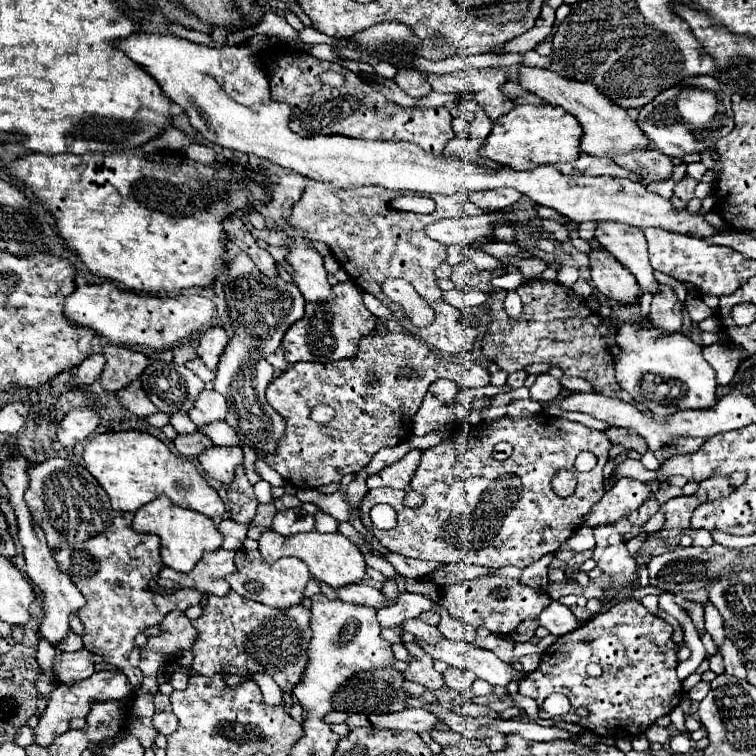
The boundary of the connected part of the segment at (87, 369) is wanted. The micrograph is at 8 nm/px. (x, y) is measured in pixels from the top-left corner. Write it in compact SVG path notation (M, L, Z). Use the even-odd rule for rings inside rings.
M96 354L96 356L90 356L86 358L78 370L76 370L76 376L74 376L74 384L76 386L82 386L82 384L90 384L96 380L96 376L102 374L102 368L106 364L106 358L102 354Z

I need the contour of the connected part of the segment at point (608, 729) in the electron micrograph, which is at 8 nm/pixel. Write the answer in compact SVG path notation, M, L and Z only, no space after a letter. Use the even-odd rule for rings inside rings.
M614 600L612 608L606 614L600 614L592 620L588 620L582 628L576 628L568 636L560 636L544 654L540 666L530 672L522 682L520 682L520 694L530 696L538 702L540 706L540 718L546 718L546 712L542 710L542 702L546 696L552 692L560 692L568 696L572 708L584 706L588 710L588 716L582 718L576 714L572 722L588 728L590 732L598 736L608 736L608 738L632 738L642 734L656 718L670 714L682 700L682 684L676 676L676 644L672 642L672 626L650 614L644 604L638 600ZM596 662L602 666L602 676L586 676L586 664Z

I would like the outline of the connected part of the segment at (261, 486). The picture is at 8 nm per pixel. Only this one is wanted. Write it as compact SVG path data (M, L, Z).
M258 482L256 486L254 486L254 492L256 492L256 498L258 498L258 502L272 502L272 486L268 484L268 482Z

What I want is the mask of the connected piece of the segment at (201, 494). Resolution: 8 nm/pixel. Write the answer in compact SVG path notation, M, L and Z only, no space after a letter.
M128 430L94 434L84 448L84 462L90 474L110 496L114 510L136 512L140 506L152 502L160 494L166 494L174 504L196 510L208 518L222 516L226 512L226 504L194 468L194 464L182 460L182 456L176 456L162 440L146 432Z

